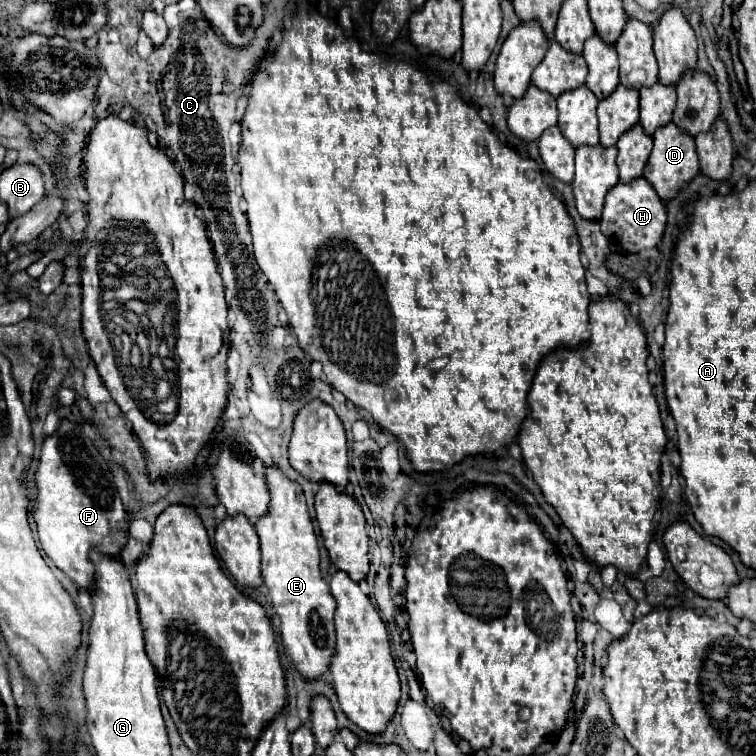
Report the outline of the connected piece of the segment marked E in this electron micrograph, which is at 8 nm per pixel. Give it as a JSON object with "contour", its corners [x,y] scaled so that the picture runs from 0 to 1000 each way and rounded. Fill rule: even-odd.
{"contour":[[[352,618],[352,631],[357,647],[357,673],[354,681],[344,684],[344,689],[339,692],[339,705],[344,710],[344,726],[347,726],[347,766],[354,776],[360,806],[370,819],[370,843],[384,877],[402,898],[426,898],[437,888],[439,864],[444,864],[444,851],[439,851],[444,795],[434,779],[434,771],[423,761],[423,750],[421,750],[423,734],[421,734],[415,694],[407,681],[405,660],[399,655],[397,642],[384,636],[370,620],[360,620],[360,618]]]}

